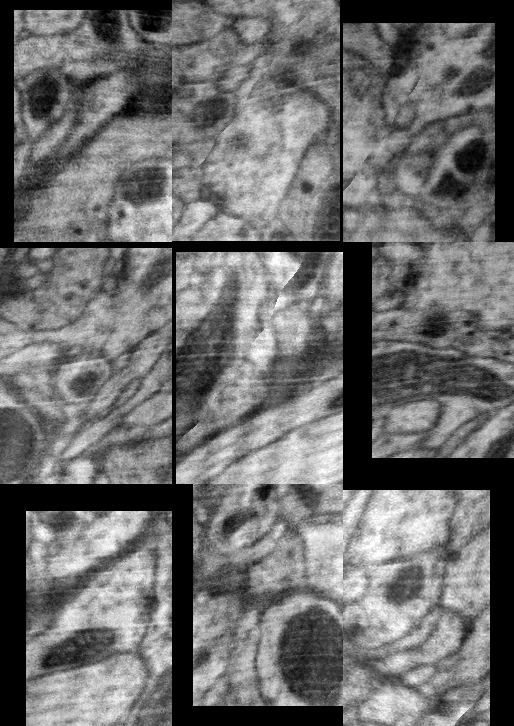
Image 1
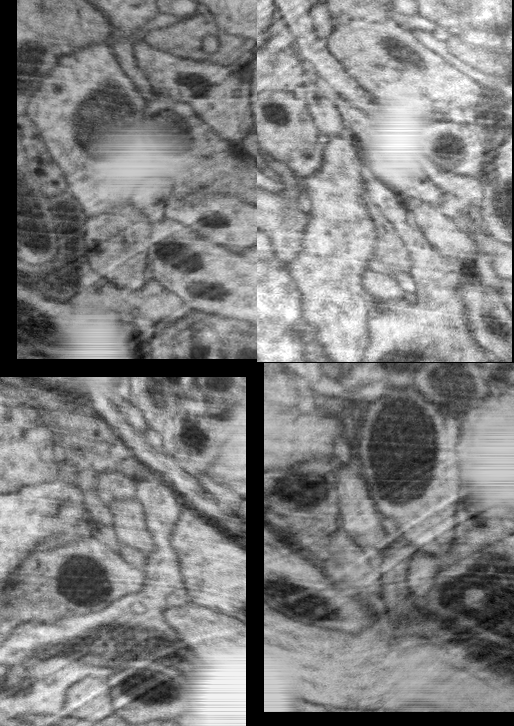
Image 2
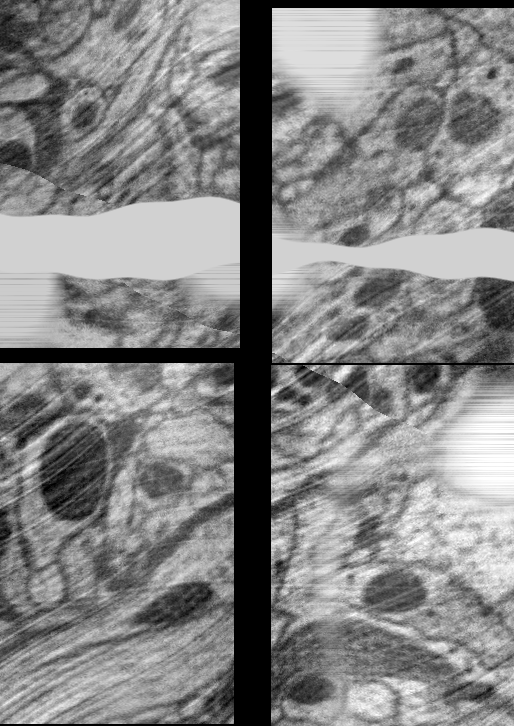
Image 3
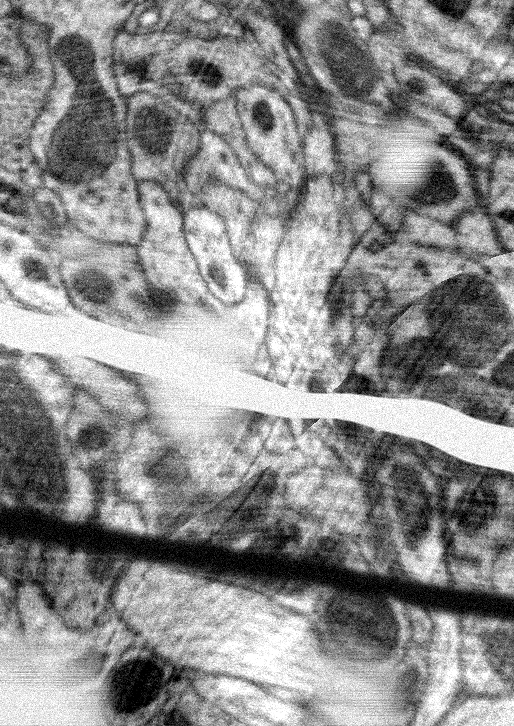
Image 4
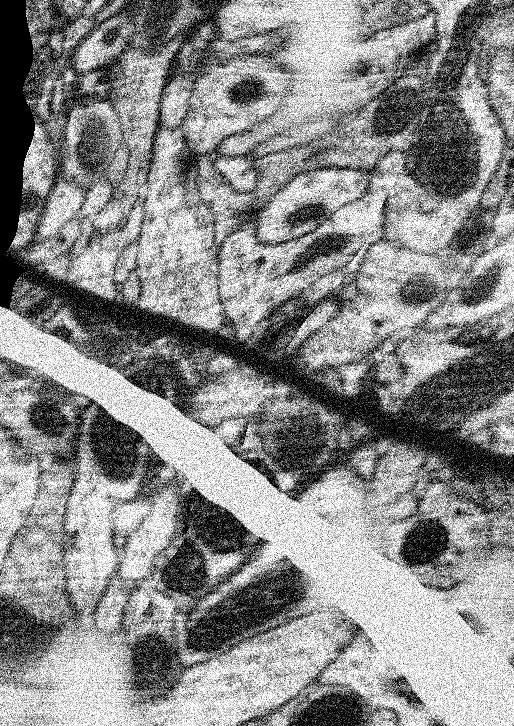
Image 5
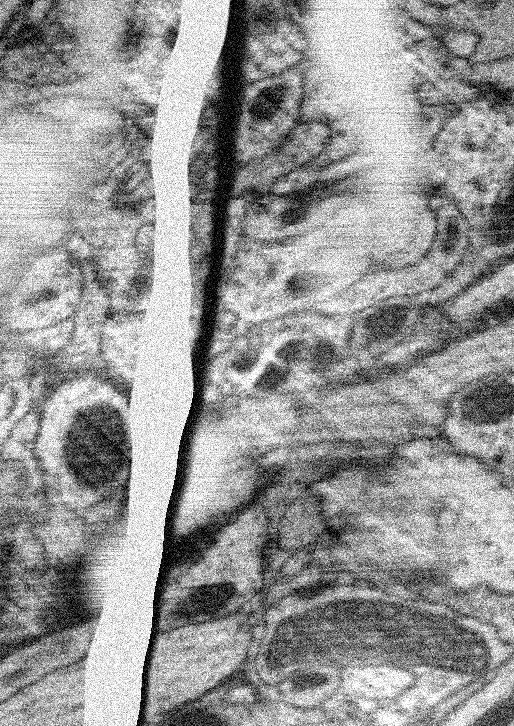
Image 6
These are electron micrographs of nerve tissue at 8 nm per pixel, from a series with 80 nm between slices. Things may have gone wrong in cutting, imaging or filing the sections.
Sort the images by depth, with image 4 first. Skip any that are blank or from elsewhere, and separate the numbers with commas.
4, 5, 2, 3, 1, 6

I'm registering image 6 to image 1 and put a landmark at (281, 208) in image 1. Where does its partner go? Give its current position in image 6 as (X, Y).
(496, 197)

